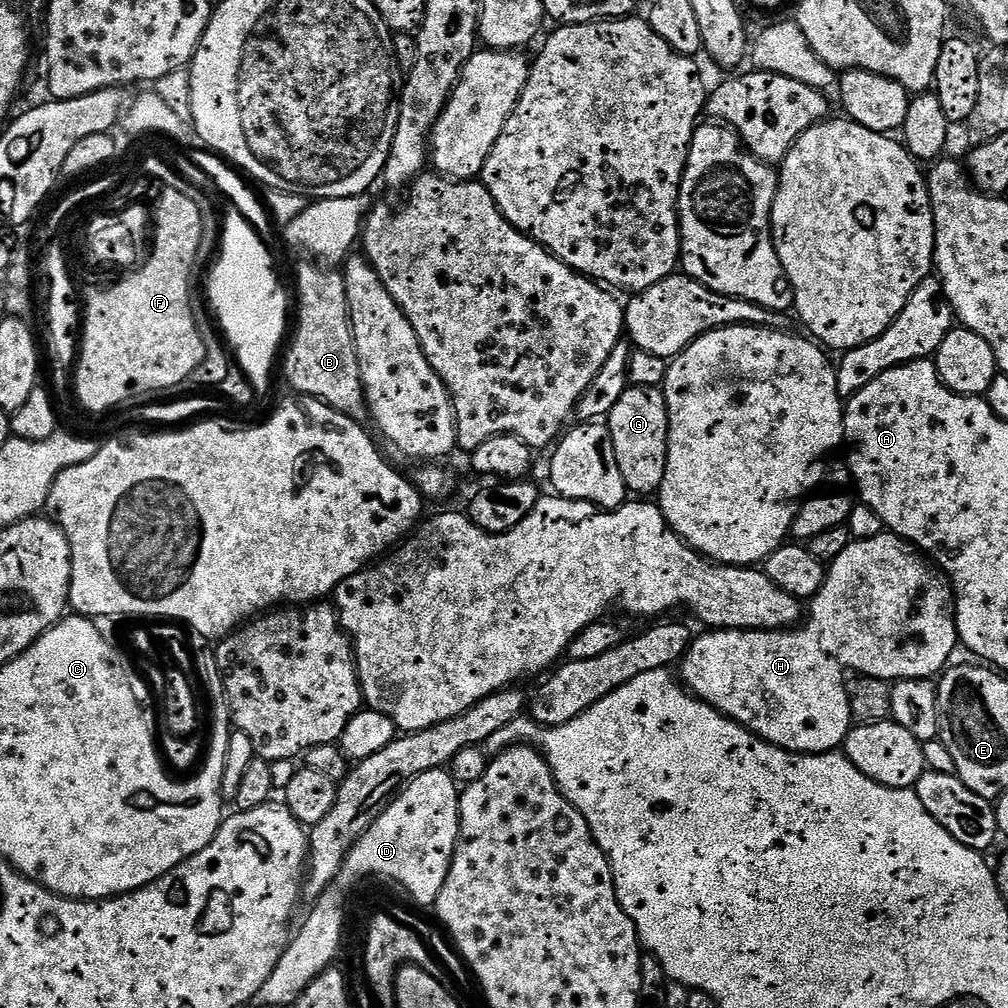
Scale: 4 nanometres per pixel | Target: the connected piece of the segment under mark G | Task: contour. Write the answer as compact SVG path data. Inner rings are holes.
M629 386L622 398L618 398L614 410L610 410L606 423L614 442L618 470L622 470L629 493L659 493L668 457L668 407L663 391L660 388Z

